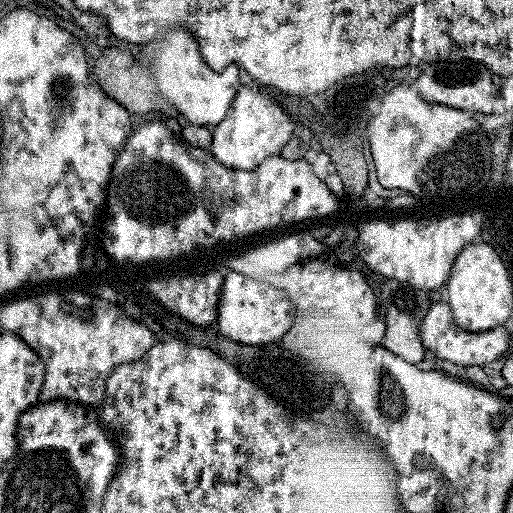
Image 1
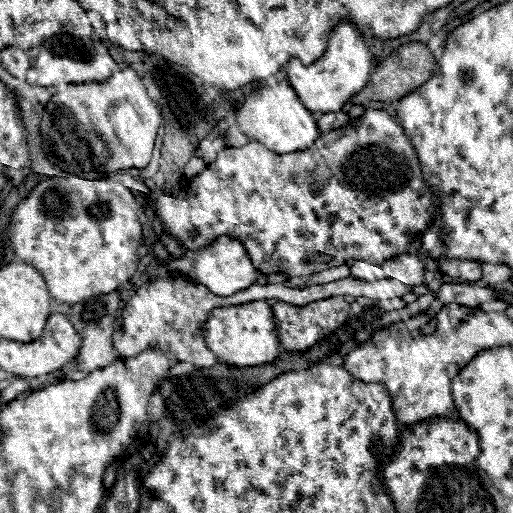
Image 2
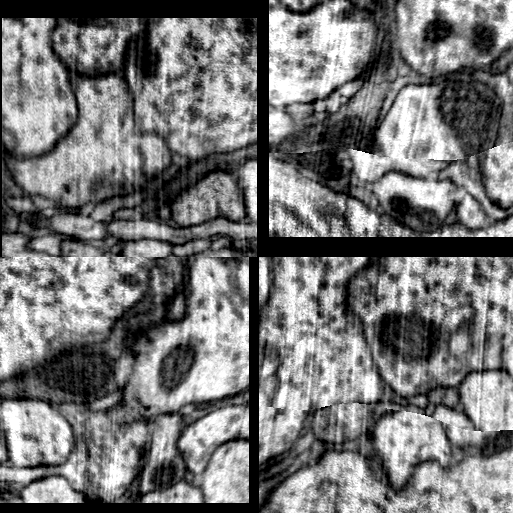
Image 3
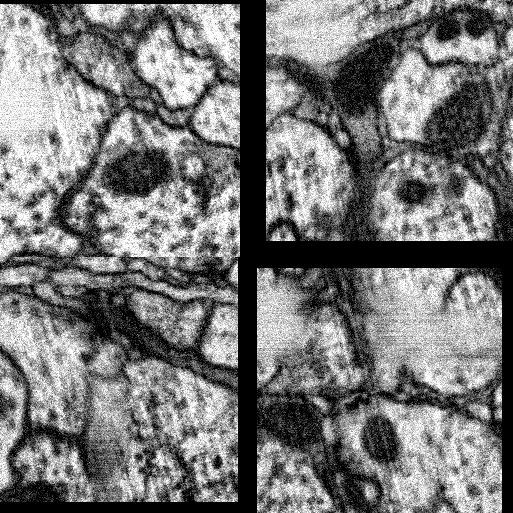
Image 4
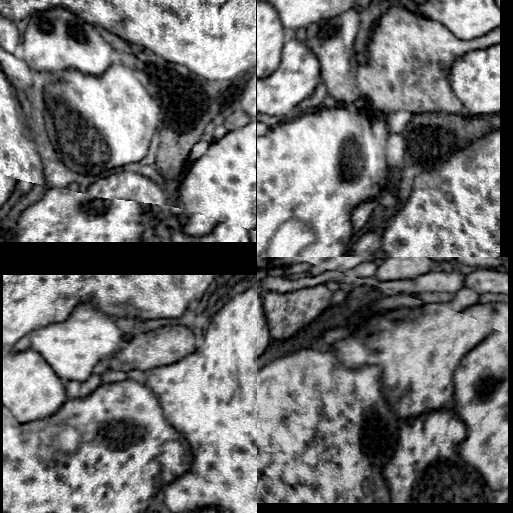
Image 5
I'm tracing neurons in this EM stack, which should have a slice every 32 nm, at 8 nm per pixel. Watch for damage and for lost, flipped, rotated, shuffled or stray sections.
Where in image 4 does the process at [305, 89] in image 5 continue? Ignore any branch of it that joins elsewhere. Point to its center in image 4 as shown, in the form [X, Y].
[431, 365]

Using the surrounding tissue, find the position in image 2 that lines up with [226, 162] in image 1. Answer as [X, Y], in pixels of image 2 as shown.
[302, 144]

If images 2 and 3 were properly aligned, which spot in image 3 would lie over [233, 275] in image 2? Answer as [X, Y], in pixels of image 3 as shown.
[44, 495]

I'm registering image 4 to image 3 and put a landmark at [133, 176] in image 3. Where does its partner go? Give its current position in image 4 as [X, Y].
[81, 329]

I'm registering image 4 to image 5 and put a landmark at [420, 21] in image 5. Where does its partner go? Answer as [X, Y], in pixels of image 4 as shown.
[306, 314]

